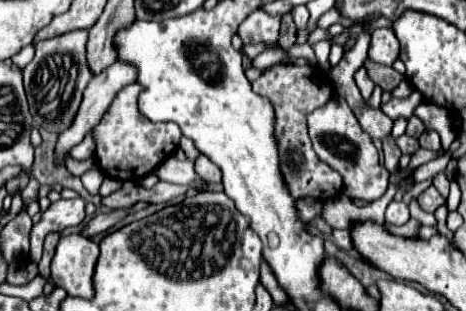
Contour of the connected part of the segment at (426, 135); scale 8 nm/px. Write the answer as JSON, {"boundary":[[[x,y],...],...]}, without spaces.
{"boundary":[[[426,129],[419,137],[419,144],[422,148],[438,151],[441,149],[441,139],[439,134],[432,130]]]}

